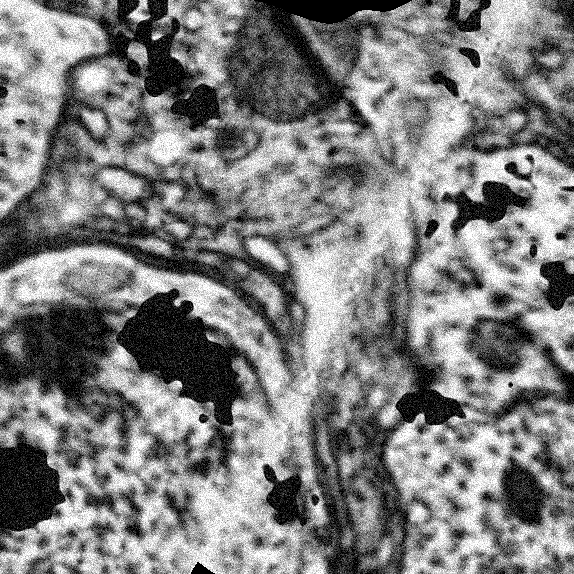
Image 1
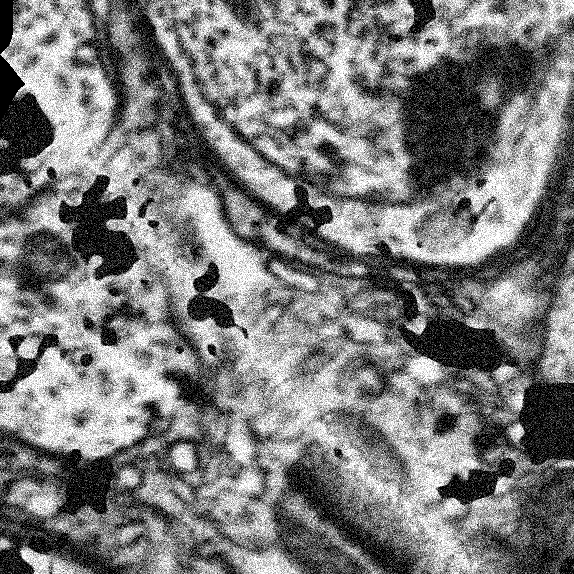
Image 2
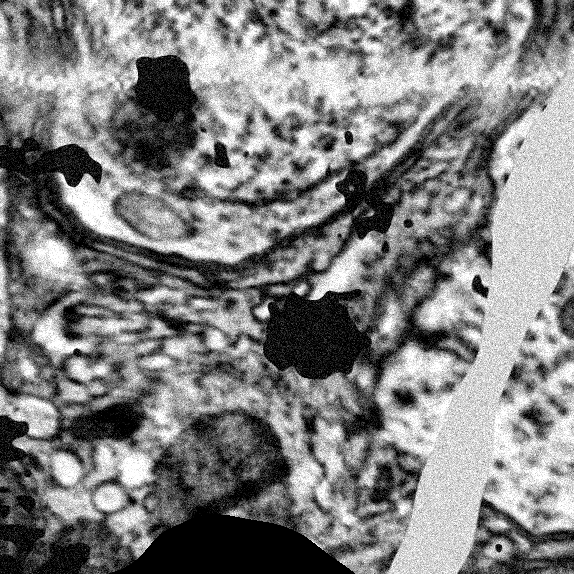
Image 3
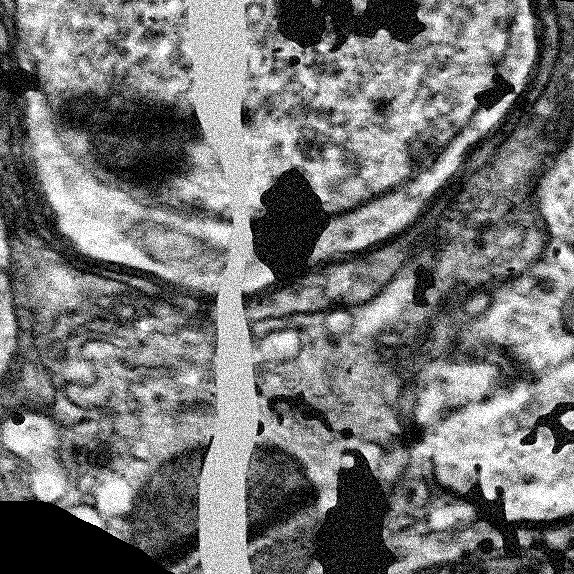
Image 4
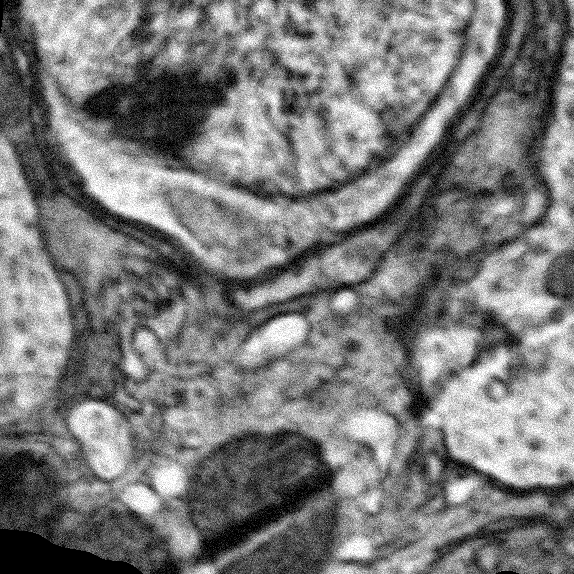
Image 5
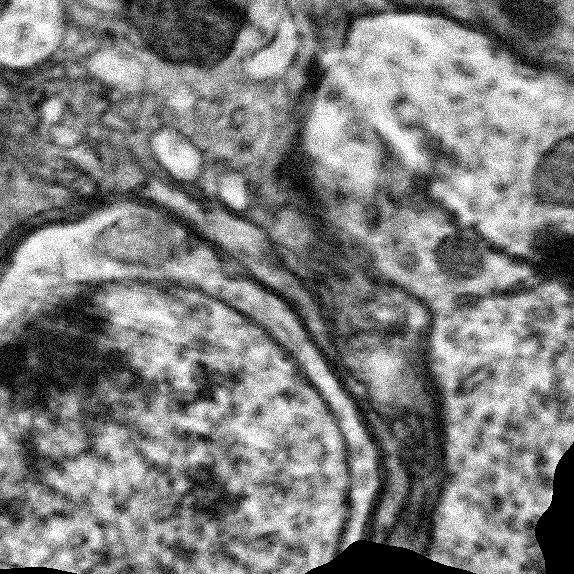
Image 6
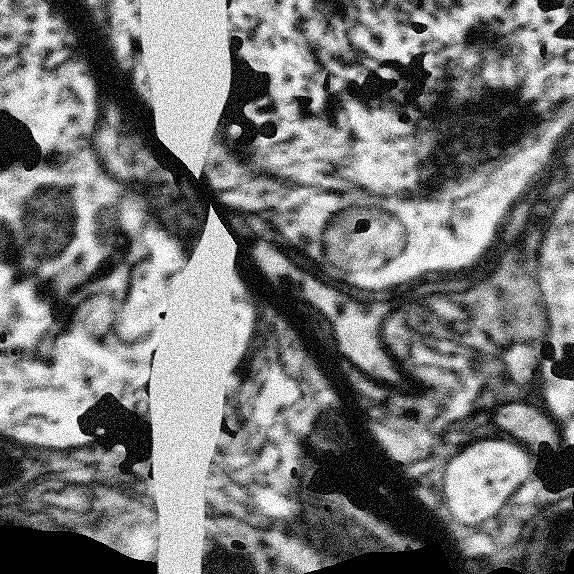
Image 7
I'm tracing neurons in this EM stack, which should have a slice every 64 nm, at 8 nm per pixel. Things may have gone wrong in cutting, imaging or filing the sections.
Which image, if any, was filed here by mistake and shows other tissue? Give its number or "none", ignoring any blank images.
none

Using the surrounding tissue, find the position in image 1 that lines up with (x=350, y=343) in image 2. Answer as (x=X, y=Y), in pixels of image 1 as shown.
(x=232, y=177)

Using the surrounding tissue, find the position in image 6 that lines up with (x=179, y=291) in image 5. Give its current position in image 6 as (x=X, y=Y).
(x=95, y=184)

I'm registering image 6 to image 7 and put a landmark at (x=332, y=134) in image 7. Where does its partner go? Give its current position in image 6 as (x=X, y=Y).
(x=204, y=352)

